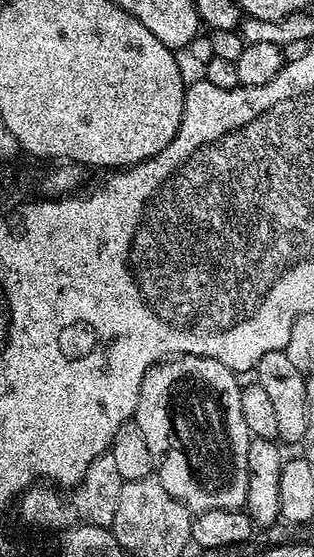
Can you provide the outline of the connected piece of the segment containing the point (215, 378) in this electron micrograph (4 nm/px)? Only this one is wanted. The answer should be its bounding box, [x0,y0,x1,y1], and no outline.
[133,353,252,514]

